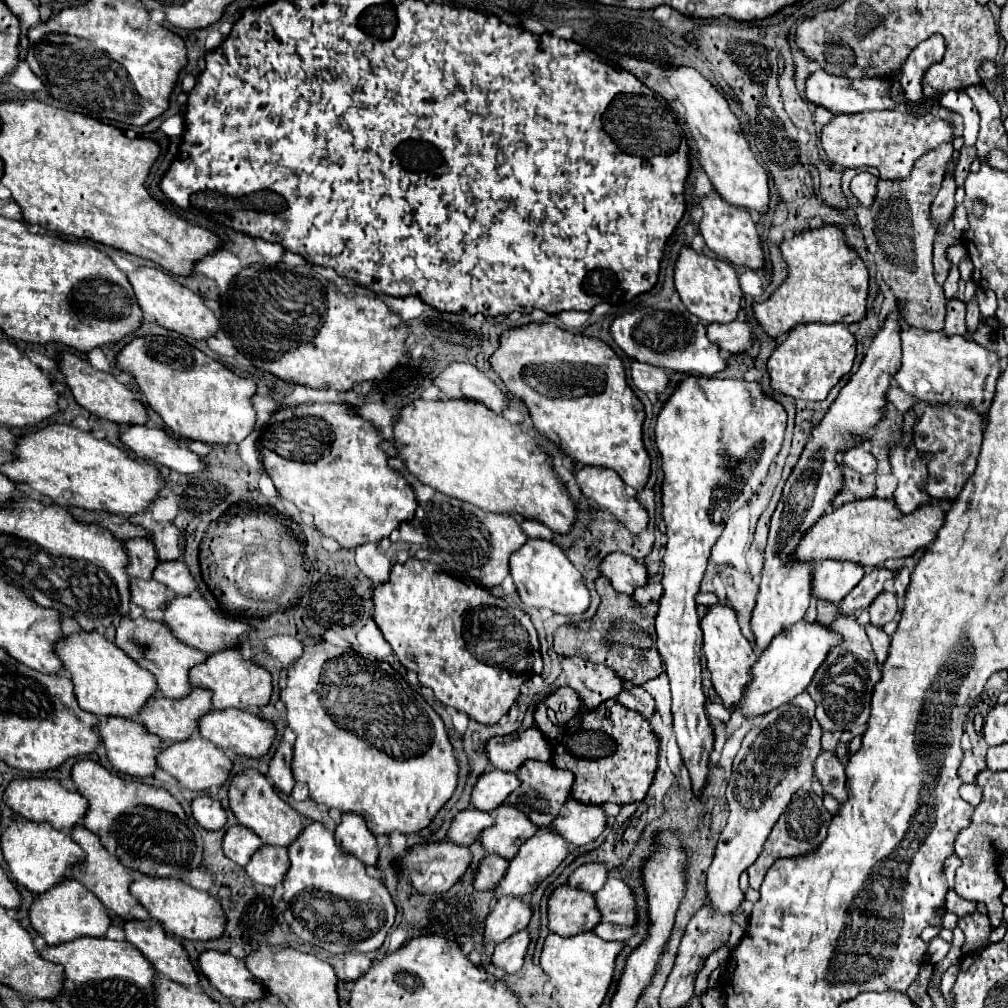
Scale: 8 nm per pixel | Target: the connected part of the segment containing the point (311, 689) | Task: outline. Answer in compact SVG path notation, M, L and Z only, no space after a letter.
M314 644L304 646L304 656L296 660L296 664L288 670L288 686L282 690L280 698L286 702L288 708L288 726L296 734L294 744L294 760L292 760L292 774L298 782L304 782L310 790L310 798L318 804L324 804L328 808L338 808L340 812L352 812L366 820L370 832L376 836L388 836L392 832L400 834L414 834L430 826L430 822L436 818L440 808L452 798L456 786L458 786L458 762L454 758L454 748L448 740L446 728L442 718L432 710L432 706L388 664L388 662L368 662L362 656L356 656L352 652L346 652L334 644Z

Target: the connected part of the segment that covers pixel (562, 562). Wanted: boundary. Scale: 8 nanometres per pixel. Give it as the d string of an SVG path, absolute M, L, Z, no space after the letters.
M528 538L526 544L510 558L510 574L514 578L524 606L548 608L564 616L584 614L590 606L590 594L582 580L582 574L574 568L574 564L568 560L562 548L554 542Z

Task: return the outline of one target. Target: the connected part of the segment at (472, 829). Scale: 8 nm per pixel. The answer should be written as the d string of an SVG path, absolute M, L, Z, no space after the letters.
M468 808L468 810L462 810L450 830L448 830L448 840L460 844L460 846L470 846L478 840L480 832L490 828L494 824L494 818L490 812L482 812L482 810L476 810L476 808Z

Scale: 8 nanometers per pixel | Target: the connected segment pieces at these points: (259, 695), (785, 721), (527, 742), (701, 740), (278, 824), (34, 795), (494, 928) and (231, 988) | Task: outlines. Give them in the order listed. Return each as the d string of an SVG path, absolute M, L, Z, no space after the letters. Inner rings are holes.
M224 650L210 654L206 664L198 664L190 670L190 682L200 688L208 688L214 692L212 706L214 710L226 710L226 708L240 708L240 710L252 710L262 708L270 702L272 696L272 676L266 668L260 664L246 660L238 650Z
M802 692L782 708L764 714L744 736L742 748L732 762L732 776L726 786L730 816L718 838L716 856L708 870L708 900L720 912L734 914L734 921L743 932L748 926L749 915L738 910L744 900L744 894L738 888L738 878L760 856L774 822L788 806L792 794L814 778L812 760L822 752L822 730L814 718L814 708L816 704L810 700L810 694Z
M532 726L508 736L494 736L486 744L486 754L492 766L506 772L516 772L526 760L548 762L552 758L552 746L542 732Z
M686 378L674 394L668 398L664 408L658 414L656 422L656 446L662 454L662 512L666 522L666 554L664 554L664 596L660 598L660 608L654 620L656 628L656 646L664 660L666 674L672 688L672 716L674 716L674 734L682 754L682 762L690 772L692 790L696 796L702 794L710 770L710 754L714 750L714 730L706 714L706 694L702 688L702 670L700 670L700 652L702 652L702 630L696 614L696 594L700 590L702 574L710 558L710 550L718 536L724 530L724 524L730 514L744 506L750 496L760 486L762 478L768 474L770 464L780 452L782 438L786 428L786 410L784 406L758 382L746 380L722 380L722 378ZM756 452L758 458L752 460L750 454Z
M250 768L250 770L234 776L230 790L228 790L228 798L230 798L230 808L236 814L238 822L242 826L254 830L262 838L264 844L288 848L304 830L304 818L274 792L270 780L264 774L260 774L258 770Z
M24 778L12 780L4 792L4 802L20 816L32 822L48 822L56 830L72 830L74 826L82 824L82 818L88 810L88 800L78 794L66 790L58 780L52 778Z
M502 896L486 918L484 942L488 946L500 944L508 936L524 930L530 918L532 918L532 908L528 902L514 896Z
M208 950L200 954L200 968L208 980L232 1000L250 1002L260 1000L266 994L264 986L246 968L244 960L238 960L232 954Z

